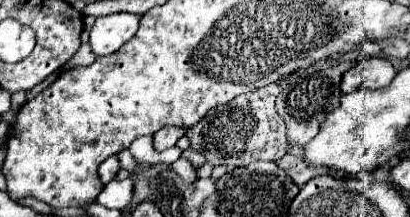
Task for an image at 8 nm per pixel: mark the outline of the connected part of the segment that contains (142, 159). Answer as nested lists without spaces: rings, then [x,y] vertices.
[[[153,135],[147,137],[137,137],[131,143],[131,153],[135,155],[135,159],[139,163],[147,163],[147,165],[155,165],[155,163],[175,163],[181,157],[181,149],[179,147],[169,147],[167,151],[155,151],[153,147]]]

